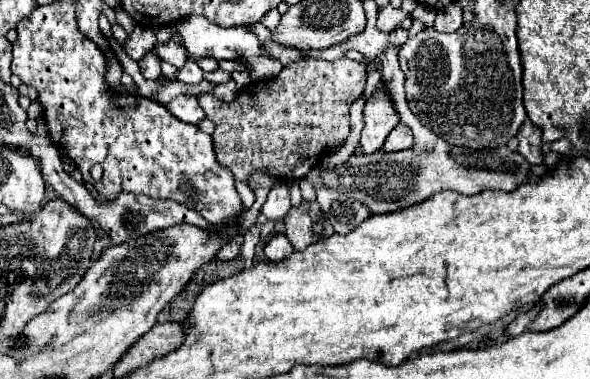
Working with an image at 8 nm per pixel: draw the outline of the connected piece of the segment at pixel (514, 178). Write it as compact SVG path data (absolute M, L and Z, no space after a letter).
M388 44L388 48L378 54L382 66L382 86L386 88L394 110L400 116L400 122L410 126L414 132L414 146L402 152L374 152L374 154L354 154L346 166L340 166L332 172L322 170L322 180L326 186L346 192L350 198L362 202L370 208L372 214L386 214L394 210L402 210L414 204L428 200L432 194L442 190L454 190L458 194L478 194L482 190L504 190L512 192L522 182L526 182L530 174L530 162L524 160L518 152L512 152L508 146L498 150L466 150L452 146L438 138L432 130L422 126L418 118L406 104L404 98L404 72L398 66L398 46Z

